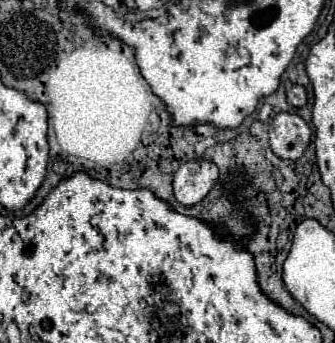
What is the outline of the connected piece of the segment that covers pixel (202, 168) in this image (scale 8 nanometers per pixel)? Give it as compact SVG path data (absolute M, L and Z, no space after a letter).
M191 160L179 166L173 178L175 198L183 206L193 206L207 196L217 182L219 168L211 160Z

